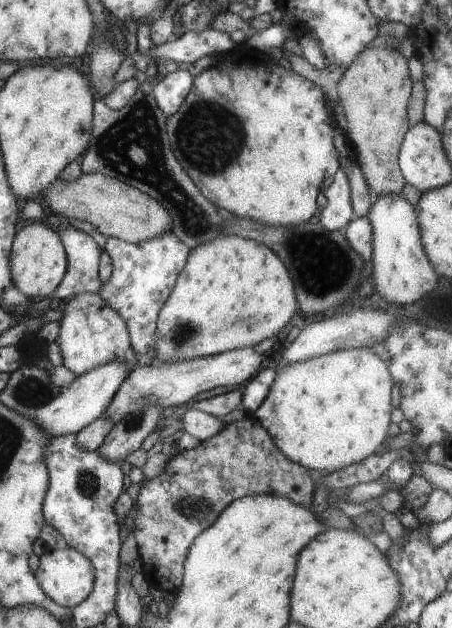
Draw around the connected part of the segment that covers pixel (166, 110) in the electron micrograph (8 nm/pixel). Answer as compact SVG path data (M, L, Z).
M175 70L165 74L153 86L153 99L165 117L173 115L183 103L192 86L192 75L185 70Z

